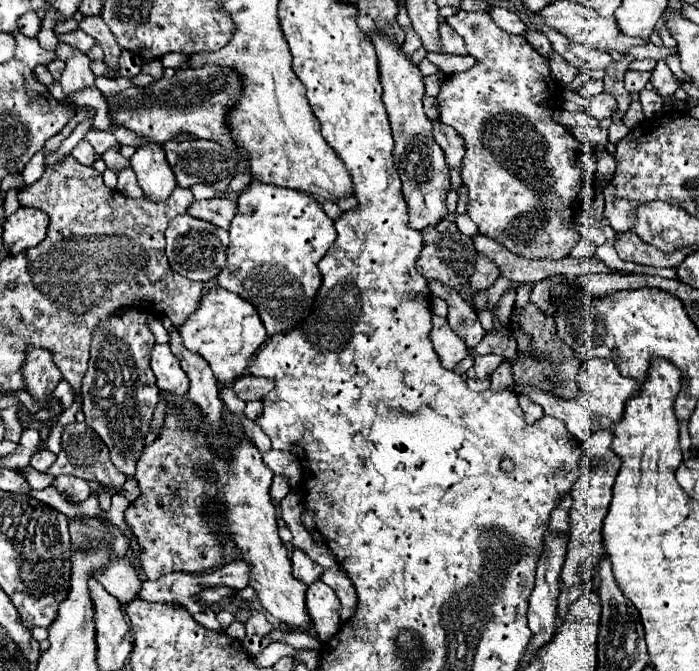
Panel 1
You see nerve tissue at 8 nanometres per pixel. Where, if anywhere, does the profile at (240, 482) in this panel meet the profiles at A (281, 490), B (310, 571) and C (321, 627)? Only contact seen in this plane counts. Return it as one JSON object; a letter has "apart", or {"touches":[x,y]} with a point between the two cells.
{"A":{"touches":[269,491]},"B":{"touches":[294,575]},"C":{"touches":[307,610]}}

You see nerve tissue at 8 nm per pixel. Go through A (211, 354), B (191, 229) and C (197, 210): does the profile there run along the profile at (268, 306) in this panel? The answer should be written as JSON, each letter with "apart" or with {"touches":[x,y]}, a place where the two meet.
{"A":{"touches":[250,303]},"B":{"touches":[226,253]},"C":{"touches":[235,212]}}

